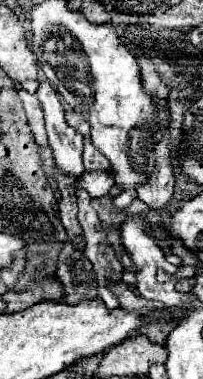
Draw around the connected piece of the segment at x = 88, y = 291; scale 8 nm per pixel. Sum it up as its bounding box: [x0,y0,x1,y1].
[57,242,97,304]

